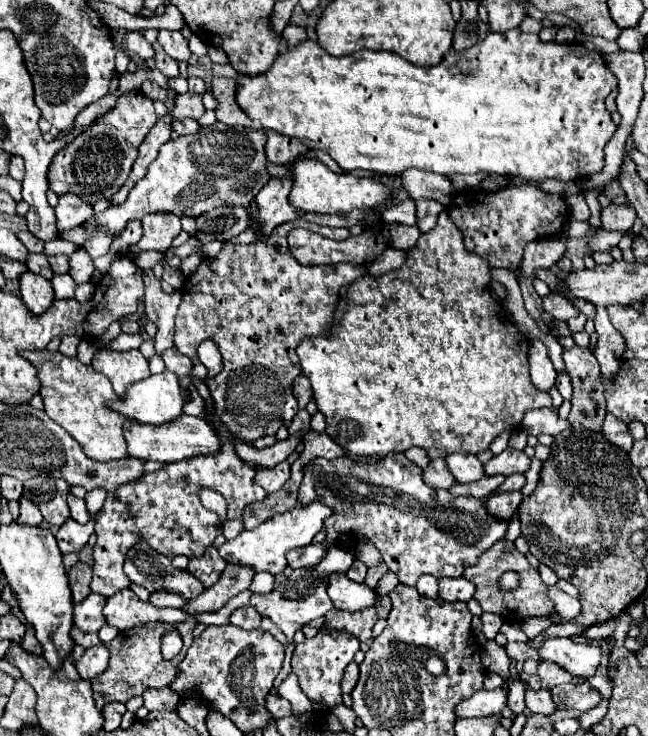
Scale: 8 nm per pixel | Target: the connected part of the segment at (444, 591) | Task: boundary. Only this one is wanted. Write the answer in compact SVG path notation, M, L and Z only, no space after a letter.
M441 578L439 580L439 596L445 602L469 602L475 594L473 582L467 578Z

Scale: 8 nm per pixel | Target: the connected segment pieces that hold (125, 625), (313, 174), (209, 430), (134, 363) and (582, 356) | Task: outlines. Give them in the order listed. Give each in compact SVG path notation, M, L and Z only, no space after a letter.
M121 590L107 598L103 608L103 616L109 626L117 630L129 630L145 622L165 620L169 624L177 624L185 620L185 612L177 608L155 608L151 602L141 602L133 590Z
M303 158L295 162L291 166L291 180L293 188L289 194L289 204L301 212L337 214L337 212L351 212L355 208L359 210L379 208L391 196L391 188L383 186L375 178L355 178L349 174L335 174L317 158Z
M181 414L177 422L167 422L161 426L153 424L139 424L133 420L125 422L125 442L131 458L141 458L145 462L157 460L157 462L177 462L183 458L193 456L213 456L219 452L219 436L215 434L213 426L205 422L205 418L199 416L187 416Z
M99 348L91 360L91 366L111 380L117 396L125 394L125 388L129 384L151 376L149 364L139 350L115 352L115 350Z
M571 348L563 350L565 370L573 382L573 398L571 398L571 412L569 422L581 424L587 430L599 432L601 422L605 420L605 396L599 382L599 362L591 350L585 348Z

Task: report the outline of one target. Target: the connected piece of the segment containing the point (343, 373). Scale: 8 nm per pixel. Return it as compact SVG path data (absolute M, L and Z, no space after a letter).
M447 208L439 214L437 224L433 230L423 232L417 246L409 252L409 258L405 264L397 270L391 270L379 278L365 274L349 290L345 292L343 298L339 298L335 306L335 330L329 334L319 334L313 338L301 340L297 346L297 356L301 364L301 372L309 378L311 388L313 388L313 398L317 402L317 410L325 416L327 422L327 434L337 440L349 454L353 456L385 456L389 452L405 452L413 446L419 446L427 450L429 458L435 456L445 456L453 452L465 452L465 454L479 454L481 450L487 450L493 438L503 432L503 430L515 430L521 426L521 420L527 410L533 408L553 408L551 396L547 392L537 392L535 386L531 384L529 376L529 364L527 364L527 338L519 332L515 324L511 324L503 312L501 302L493 300L489 292L489 262L485 258L471 254L463 246L461 232L457 226L453 226Z

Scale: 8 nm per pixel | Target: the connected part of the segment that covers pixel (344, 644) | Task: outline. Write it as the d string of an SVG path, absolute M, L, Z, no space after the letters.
M321 630L315 638L297 644L291 656L291 670L299 678L299 686L305 692L305 696L323 702L325 710L331 710L335 704L341 704L341 676L357 650L359 650L359 640L343 630L333 630L333 632Z

